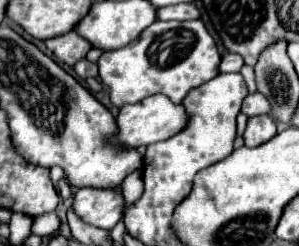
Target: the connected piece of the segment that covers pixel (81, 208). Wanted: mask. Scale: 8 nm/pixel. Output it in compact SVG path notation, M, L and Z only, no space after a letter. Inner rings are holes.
M80 188L72 200L72 210L82 222L104 230L112 230L118 224L122 218L122 208L124 198L116 190Z

